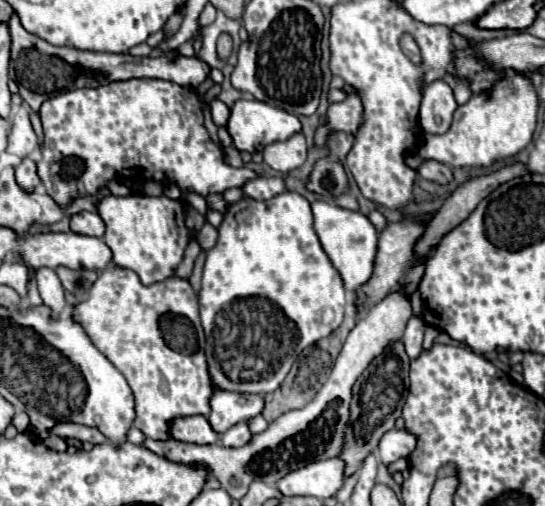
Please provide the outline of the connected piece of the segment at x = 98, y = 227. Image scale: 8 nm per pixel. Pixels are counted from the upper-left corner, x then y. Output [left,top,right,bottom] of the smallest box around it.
[71,212,105,238]

